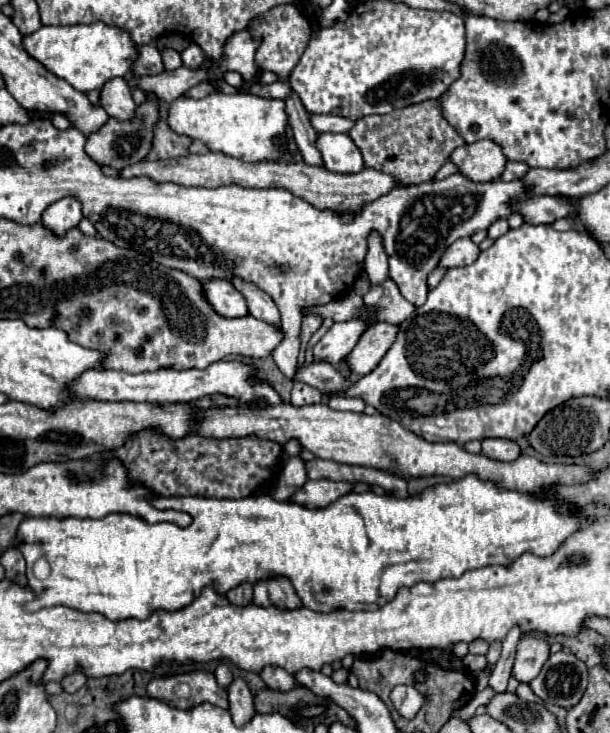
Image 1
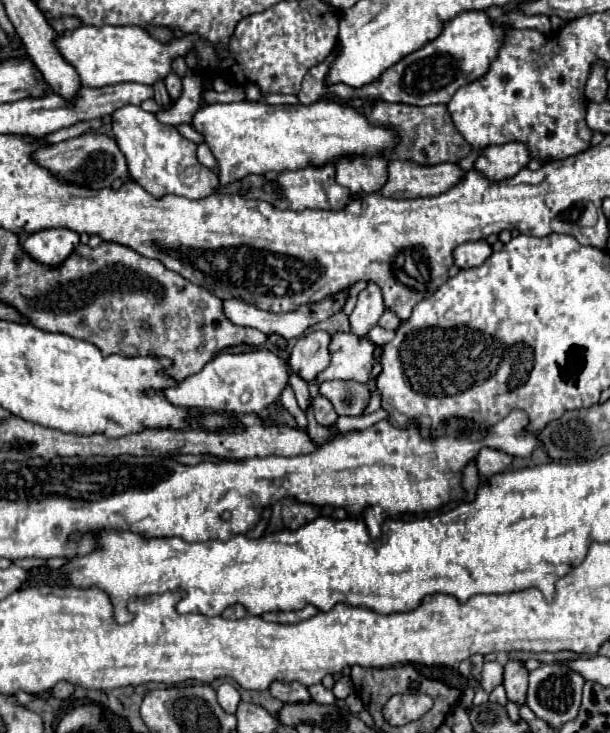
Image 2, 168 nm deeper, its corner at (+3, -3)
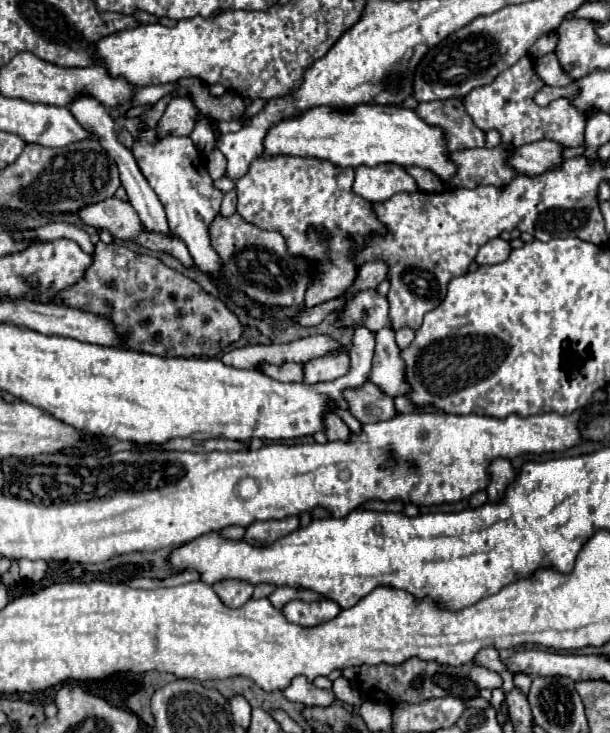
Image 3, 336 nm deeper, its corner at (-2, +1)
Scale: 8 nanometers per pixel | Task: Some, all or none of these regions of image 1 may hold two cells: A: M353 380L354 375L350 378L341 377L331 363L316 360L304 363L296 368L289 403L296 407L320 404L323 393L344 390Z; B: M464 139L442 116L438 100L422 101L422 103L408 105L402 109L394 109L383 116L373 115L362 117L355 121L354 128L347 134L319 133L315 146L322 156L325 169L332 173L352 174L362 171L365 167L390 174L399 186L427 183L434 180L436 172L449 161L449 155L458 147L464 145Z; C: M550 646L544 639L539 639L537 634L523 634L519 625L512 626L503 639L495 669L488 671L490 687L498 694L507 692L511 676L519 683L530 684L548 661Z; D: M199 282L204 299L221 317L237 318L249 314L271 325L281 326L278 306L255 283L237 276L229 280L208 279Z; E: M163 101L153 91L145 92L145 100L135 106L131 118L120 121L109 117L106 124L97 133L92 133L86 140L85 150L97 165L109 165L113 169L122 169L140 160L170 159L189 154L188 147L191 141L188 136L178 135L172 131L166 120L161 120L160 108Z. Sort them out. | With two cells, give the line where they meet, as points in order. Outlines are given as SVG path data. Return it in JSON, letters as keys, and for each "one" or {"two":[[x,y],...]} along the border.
{"A":{"two":[[293,382],[301,381],[309,384],[322,393]]},"B":{"two":[[346,134],[358,149],[365,166]]},"C":{"two":[[523,634],[515,648],[515,656],[510,671],[511,675]]},"D":{"two":[[229,280],[243,296],[249,313]]},"E":{"two":[[160,119],[153,129],[152,147],[145,159]]}}

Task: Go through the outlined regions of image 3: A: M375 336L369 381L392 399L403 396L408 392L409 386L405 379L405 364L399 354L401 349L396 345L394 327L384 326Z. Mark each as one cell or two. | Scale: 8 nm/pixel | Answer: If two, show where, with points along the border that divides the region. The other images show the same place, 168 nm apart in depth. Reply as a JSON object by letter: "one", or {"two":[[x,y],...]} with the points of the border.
{"A":"one"}

